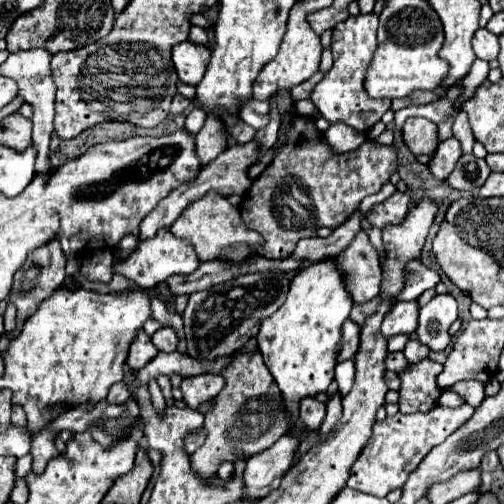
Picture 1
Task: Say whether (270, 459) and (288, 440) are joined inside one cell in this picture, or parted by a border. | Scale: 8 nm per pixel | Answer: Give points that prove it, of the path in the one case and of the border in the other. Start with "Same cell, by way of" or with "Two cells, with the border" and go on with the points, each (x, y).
Same cell, by way of (277, 449)

